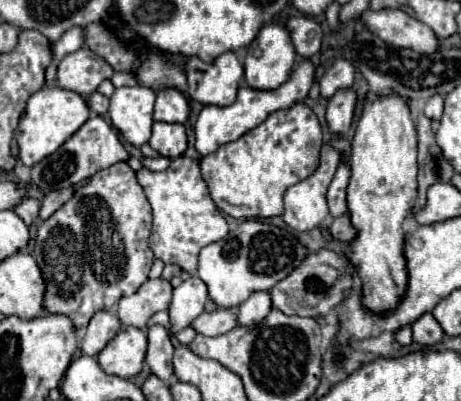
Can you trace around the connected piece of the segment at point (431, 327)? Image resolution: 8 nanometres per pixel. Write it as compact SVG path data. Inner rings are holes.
M424 313L416 323L412 323L412 339L420 345L434 345L442 341L444 331L432 317L432 313Z

